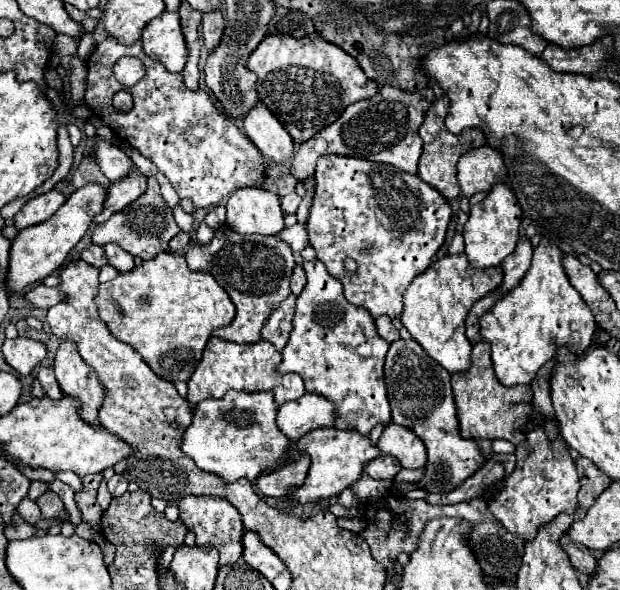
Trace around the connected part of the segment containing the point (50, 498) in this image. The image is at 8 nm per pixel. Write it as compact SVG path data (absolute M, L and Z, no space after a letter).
M46 491L38 501L38 507L42 511L42 519L58 519L58 521L68 521L68 511L62 503L62 499L54 491Z

